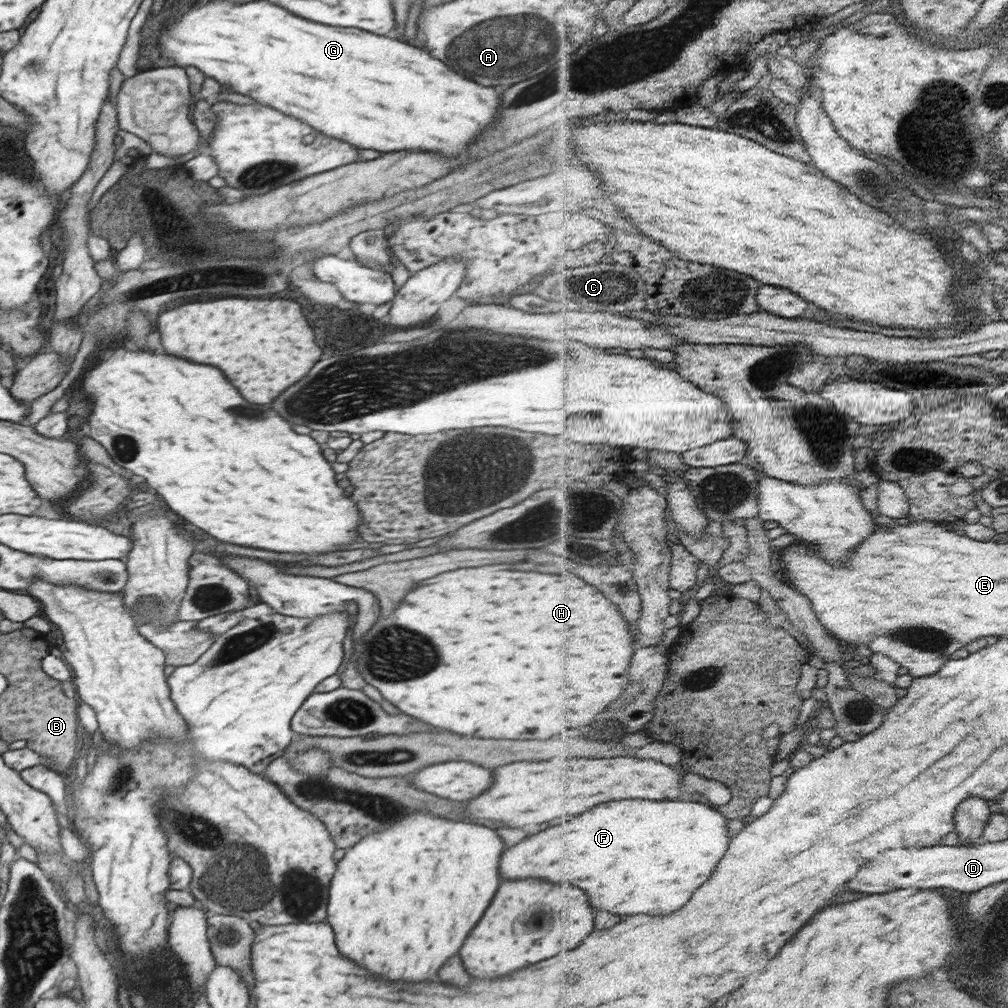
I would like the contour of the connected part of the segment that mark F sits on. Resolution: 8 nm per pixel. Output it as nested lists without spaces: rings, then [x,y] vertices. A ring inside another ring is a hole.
[[[695,799],[608,802],[582,814],[572,824],[556,824],[506,848],[500,858],[500,876],[504,880],[542,878],[550,882],[572,882],[590,894],[596,908],[614,914],[672,914],[682,910],[694,898],[696,890],[714,876],[733,843],[728,828],[730,820],[712,808],[712,804]]]

